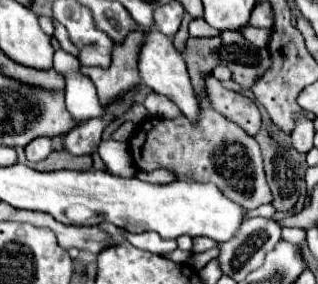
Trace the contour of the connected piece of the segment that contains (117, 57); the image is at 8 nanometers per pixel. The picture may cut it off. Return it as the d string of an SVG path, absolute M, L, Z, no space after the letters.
M130 32L126 40L114 44L112 48L112 62L108 68L88 68L80 66L82 74L90 76L98 90L98 98L102 108L110 106L118 96L124 96L130 88L138 86L140 76L138 76L138 50L144 40L144 32Z

